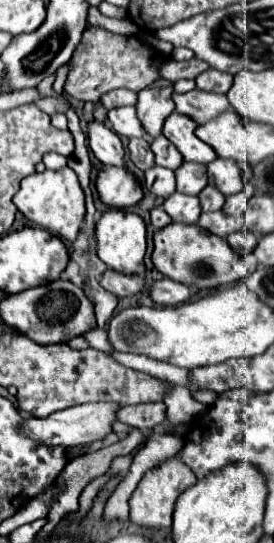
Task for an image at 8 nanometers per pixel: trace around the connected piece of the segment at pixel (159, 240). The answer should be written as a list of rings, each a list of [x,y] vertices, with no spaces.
[[[173,222],[167,228],[161,228],[155,232],[153,236],[153,254],[151,254],[151,262],[153,266],[167,278],[181,282],[185,286],[197,288],[197,290],[205,290],[205,288],[217,288],[221,284],[229,284],[235,280],[245,278],[247,266],[243,264],[241,256],[235,254],[229,244],[201,228],[197,228],[195,224],[187,226],[187,224],[179,224]]]

